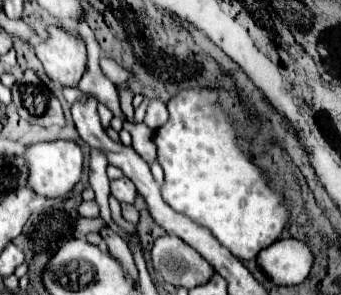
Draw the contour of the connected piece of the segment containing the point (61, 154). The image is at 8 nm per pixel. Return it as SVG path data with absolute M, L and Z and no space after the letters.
M57 139L49 143L37 143L25 153L29 165L29 185L43 197L67 197L83 177L83 149L75 141Z

